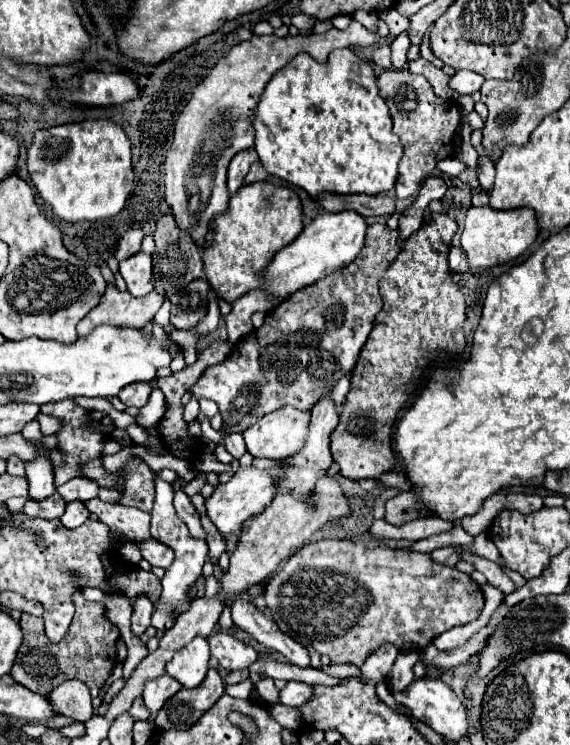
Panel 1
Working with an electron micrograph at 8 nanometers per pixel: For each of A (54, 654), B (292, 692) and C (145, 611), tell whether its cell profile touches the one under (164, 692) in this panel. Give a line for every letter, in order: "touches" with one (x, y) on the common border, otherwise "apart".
A: apart
B: apart
C: apart

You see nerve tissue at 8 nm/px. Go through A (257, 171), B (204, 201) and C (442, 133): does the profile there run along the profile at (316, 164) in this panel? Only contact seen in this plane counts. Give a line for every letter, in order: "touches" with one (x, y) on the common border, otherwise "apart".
A: touches (264, 167)
B: touches (278, 71)
C: touches (391, 128)

